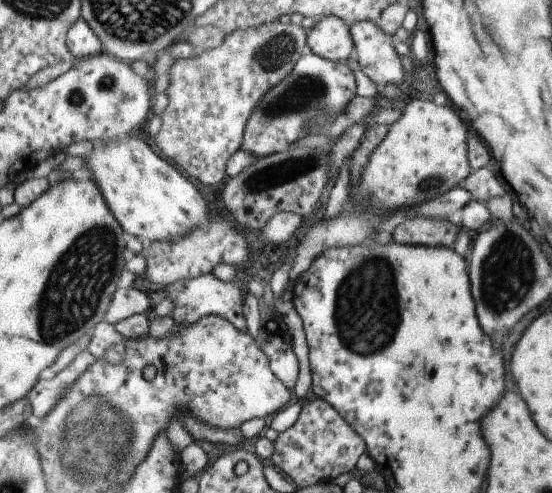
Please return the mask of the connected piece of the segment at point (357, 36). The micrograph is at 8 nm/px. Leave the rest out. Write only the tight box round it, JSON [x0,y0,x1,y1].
[350,21,405,90]

